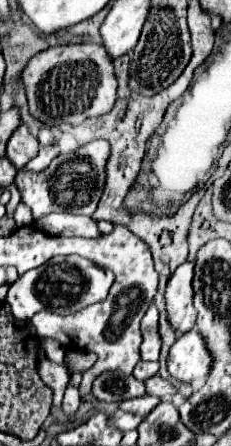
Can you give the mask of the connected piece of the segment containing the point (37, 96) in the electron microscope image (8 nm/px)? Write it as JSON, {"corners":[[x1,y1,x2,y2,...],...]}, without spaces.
{"corners":[[95,43,49,47,41,51,27,63,23,83,27,89,29,111,43,125,79,125,89,117,99,117,111,111,117,99,113,59,109,59,103,45]]}

